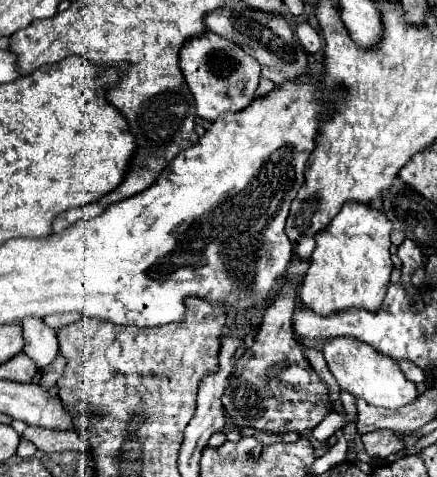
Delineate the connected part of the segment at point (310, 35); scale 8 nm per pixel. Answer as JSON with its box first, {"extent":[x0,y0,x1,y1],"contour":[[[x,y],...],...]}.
{"extent":[295,23,321,53],"contour":[[[299,23],[295,33],[297,33],[297,39],[301,41],[301,45],[305,47],[305,51],[317,53],[321,49],[321,39],[319,39],[317,31],[309,23]]]}

